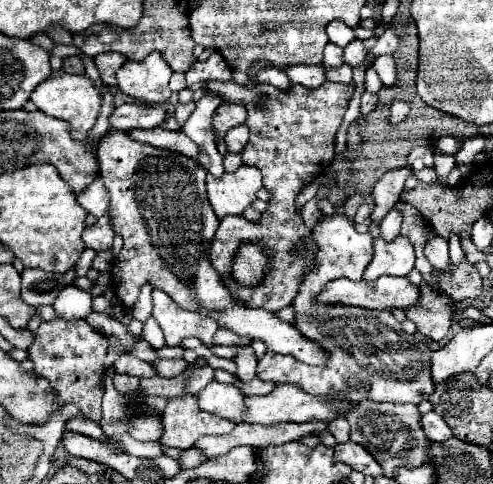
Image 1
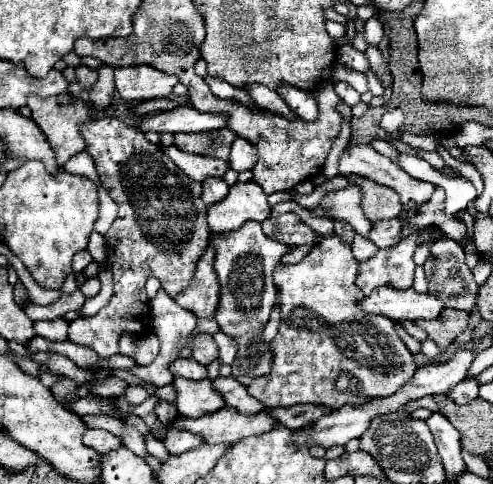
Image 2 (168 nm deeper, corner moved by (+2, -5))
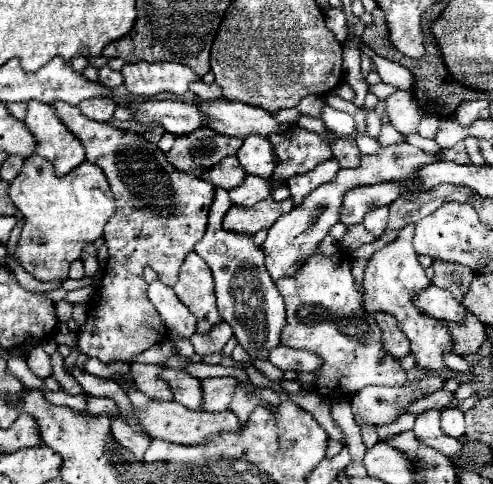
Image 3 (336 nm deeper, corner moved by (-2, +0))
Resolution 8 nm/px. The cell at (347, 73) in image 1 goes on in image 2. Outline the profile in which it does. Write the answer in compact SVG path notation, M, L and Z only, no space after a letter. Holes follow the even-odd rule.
M334 83L334 91L336 91L336 95L338 95L344 103L348 103L350 107L354 107L354 105L360 101L358 91L354 91L348 83Z

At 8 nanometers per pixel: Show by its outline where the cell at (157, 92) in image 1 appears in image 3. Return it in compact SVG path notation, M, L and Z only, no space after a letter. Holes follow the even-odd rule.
M138 62L124 64L120 70L124 76L124 88L132 96L154 96L160 92L184 94L192 80L198 76L178 62Z

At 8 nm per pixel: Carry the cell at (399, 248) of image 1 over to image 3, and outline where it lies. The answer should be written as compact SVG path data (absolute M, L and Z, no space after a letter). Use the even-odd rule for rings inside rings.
M406 226L402 228L400 236L386 244L382 250L378 250L364 270L364 308L370 312L390 312L396 316L398 326L404 330L412 344L412 354L416 356L416 362L420 368L442 372L446 370L442 352L452 350L452 340L448 336L448 328L444 322L438 322L426 314L422 314L414 304L414 296L424 290L430 280L424 274L424 268L418 262L418 254L412 248L412 236L414 228Z

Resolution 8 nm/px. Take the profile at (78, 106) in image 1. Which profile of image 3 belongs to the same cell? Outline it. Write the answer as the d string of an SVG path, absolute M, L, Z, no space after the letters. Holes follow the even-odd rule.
M30 100L24 124L36 138L36 154L50 160L56 174L68 174L86 160L84 146L64 128L64 122L52 112L50 104Z

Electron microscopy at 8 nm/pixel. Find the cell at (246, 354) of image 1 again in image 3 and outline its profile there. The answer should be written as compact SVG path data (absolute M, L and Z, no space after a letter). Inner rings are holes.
M216 188L216 196L208 212L208 230L194 246L194 250L204 258L214 274L218 312L222 320L232 326L234 336L248 352L250 360L268 360L270 350L280 344L280 334L284 330L284 302L272 276L268 276L268 268L264 266L264 252L254 244L254 236L222 230L222 216L228 212L228 208L228 190Z

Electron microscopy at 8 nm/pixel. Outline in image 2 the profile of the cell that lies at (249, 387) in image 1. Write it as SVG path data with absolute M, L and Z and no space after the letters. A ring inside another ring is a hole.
M218 375L216 379L212 379L212 387L214 391L218 391L226 403L226 407L232 407L244 415L256 415L264 409L264 405L256 399L250 397L250 393L246 391L244 385L240 385L232 375L230 377L222 377Z

